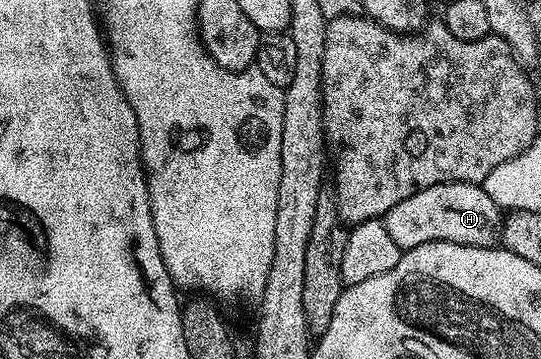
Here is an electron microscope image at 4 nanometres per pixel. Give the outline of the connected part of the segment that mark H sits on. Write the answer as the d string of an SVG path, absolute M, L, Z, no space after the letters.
M447 181L443 185L425 187L409 195L409 199L401 199L381 220L400 251L434 241L490 246L494 242L491 240L494 237L496 240L501 233L501 211L497 203L485 195L482 184L470 181Z

